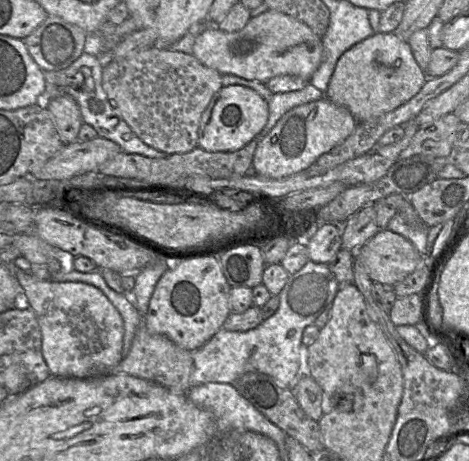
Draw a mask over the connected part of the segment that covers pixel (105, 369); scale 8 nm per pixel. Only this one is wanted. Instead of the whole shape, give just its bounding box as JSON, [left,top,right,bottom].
[8,262,124,378]

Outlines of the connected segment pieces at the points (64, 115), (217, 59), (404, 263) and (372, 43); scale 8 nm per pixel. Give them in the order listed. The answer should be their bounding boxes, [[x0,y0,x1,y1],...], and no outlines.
[[46,95,83,143],[192,9,323,83],[356,229,424,286],[326,33,427,122]]

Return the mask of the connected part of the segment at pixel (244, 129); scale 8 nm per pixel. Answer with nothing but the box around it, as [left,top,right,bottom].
[198,85,269,152]

